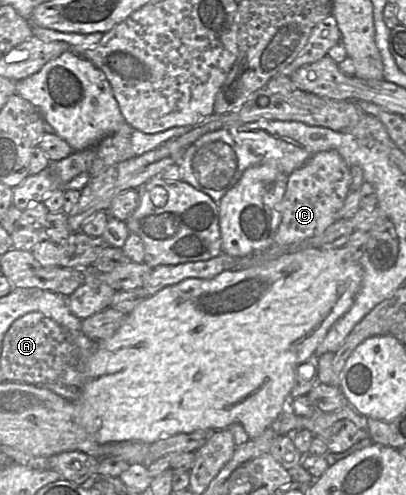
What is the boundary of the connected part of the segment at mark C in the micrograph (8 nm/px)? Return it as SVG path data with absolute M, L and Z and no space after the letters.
M334 150L322 151L287 177L281 202L281 220L273 236L273 246L289 246L323 233L337 221L337 214L350 193L350 168Z

